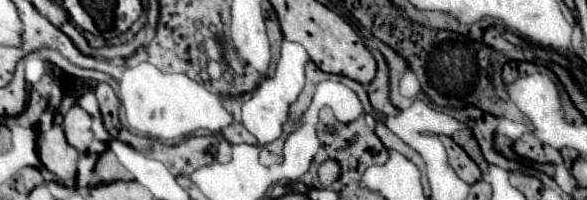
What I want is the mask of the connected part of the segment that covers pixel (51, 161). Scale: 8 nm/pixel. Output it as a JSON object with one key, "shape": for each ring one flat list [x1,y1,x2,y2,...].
{"shape":[[53,125,43,135,43,143,39,145,39,159,43,167,59,181,67,181,75,177,79,151,67,143,63,129]]}

